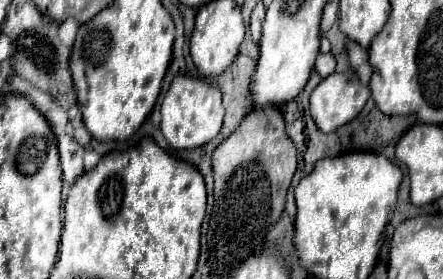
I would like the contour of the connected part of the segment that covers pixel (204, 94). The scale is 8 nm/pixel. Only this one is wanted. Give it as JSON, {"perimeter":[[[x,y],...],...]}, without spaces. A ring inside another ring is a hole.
{"perimeter":[[[177,75],[161,103],[161,131],[173,149],[195,149],[211,141],[223,123],[221,89],[215,81],[203,81],[187,75]]]}

